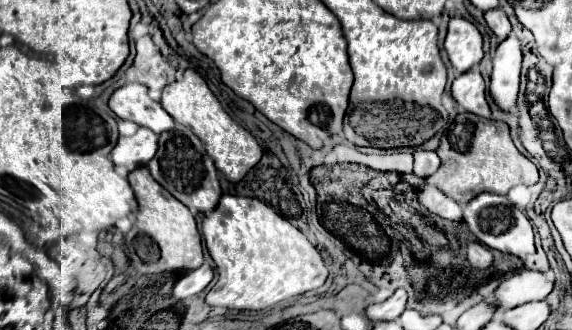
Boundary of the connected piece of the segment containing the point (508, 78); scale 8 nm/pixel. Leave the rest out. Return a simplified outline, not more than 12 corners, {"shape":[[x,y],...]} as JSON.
{"shape":[[521,42],[497,46],[489,94],[503,112],[517,104]]}

